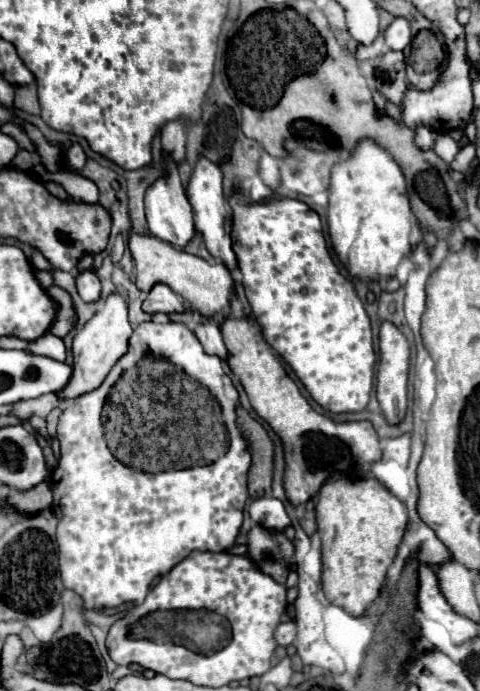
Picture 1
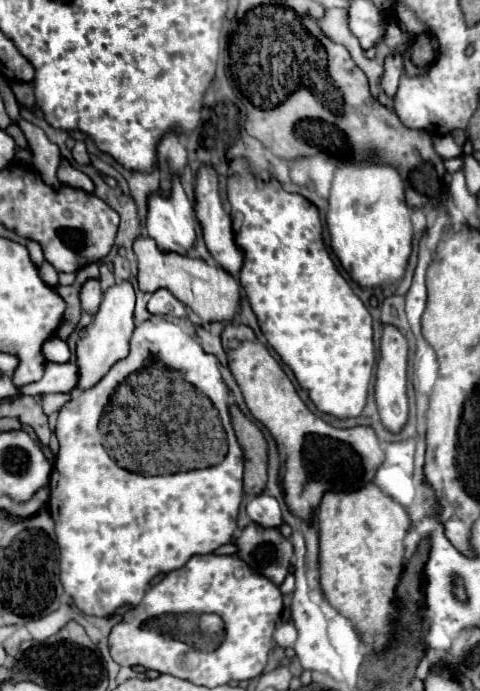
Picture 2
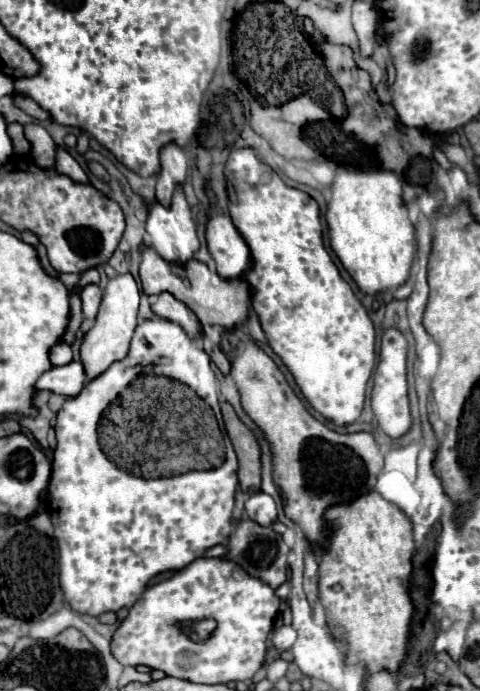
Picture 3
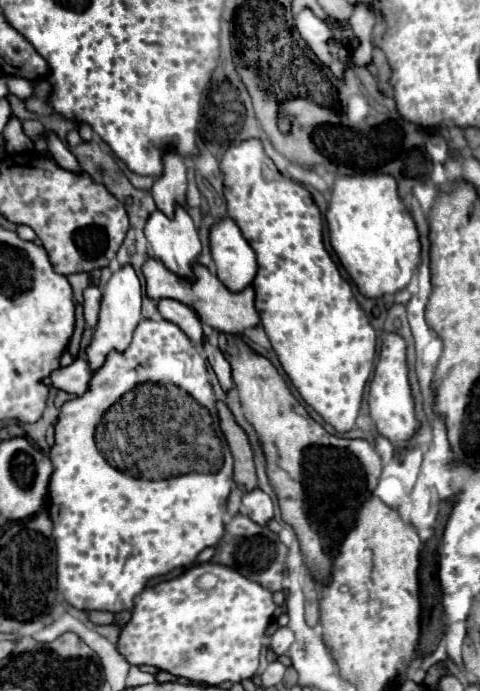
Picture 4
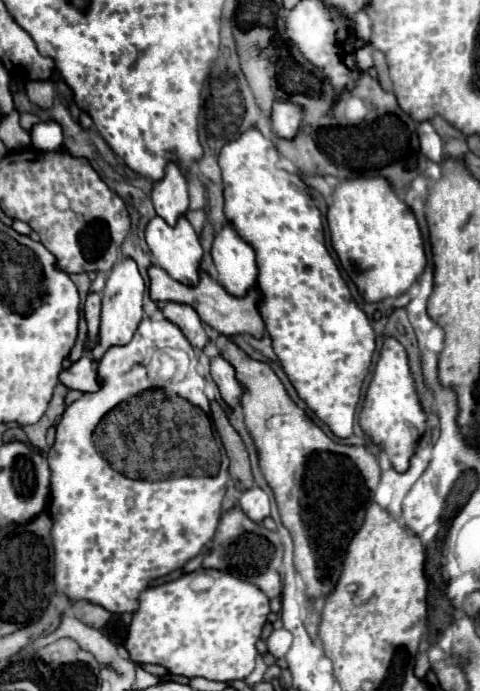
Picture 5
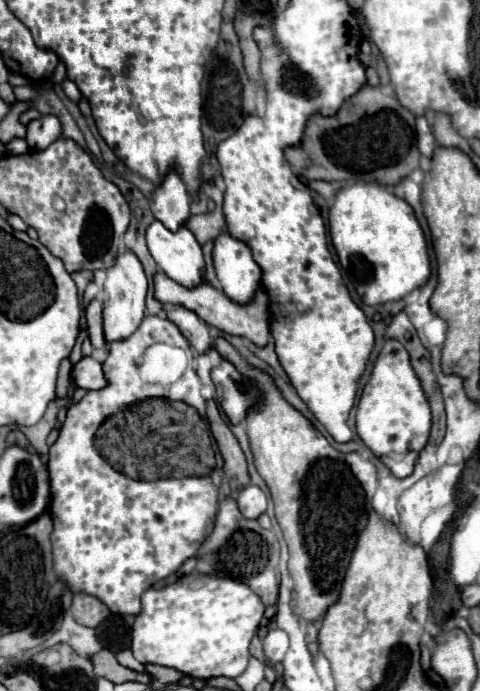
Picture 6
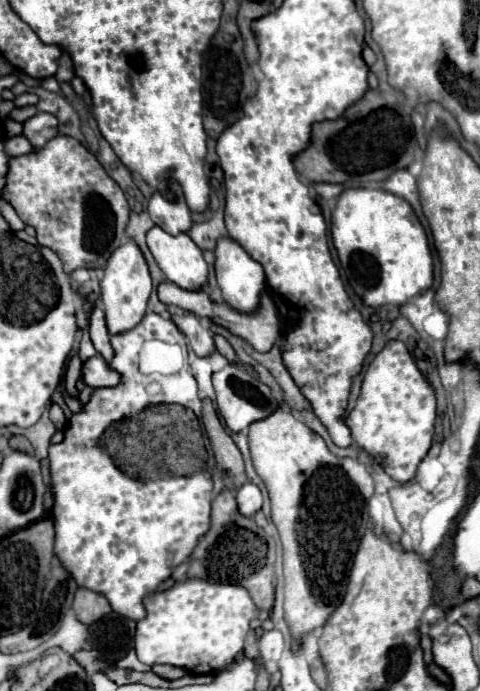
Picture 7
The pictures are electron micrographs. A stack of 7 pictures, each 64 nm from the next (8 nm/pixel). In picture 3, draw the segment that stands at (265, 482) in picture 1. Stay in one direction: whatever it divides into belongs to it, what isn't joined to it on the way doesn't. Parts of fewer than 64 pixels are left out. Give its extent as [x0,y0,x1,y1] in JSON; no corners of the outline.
[220,402,260,494]

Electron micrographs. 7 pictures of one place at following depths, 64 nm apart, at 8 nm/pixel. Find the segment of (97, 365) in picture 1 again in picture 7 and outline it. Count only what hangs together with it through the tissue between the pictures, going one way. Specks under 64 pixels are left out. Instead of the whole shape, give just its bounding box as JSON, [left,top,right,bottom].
[100,240,152,334]

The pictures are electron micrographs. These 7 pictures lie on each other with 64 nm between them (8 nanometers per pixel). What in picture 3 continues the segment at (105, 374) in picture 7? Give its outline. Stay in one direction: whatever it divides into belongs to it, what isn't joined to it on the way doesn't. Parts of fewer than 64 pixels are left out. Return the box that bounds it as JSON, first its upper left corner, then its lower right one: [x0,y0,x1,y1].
[36,362,86,396]

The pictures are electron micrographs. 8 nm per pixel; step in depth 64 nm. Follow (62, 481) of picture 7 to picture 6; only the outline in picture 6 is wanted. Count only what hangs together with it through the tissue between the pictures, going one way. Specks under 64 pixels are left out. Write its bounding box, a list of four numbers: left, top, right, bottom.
[50,316,224,616]

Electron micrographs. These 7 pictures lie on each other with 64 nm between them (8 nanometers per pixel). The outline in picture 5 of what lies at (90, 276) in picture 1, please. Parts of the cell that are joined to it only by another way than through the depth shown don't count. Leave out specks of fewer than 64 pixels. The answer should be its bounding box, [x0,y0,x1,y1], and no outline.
[84,294,100,342]

